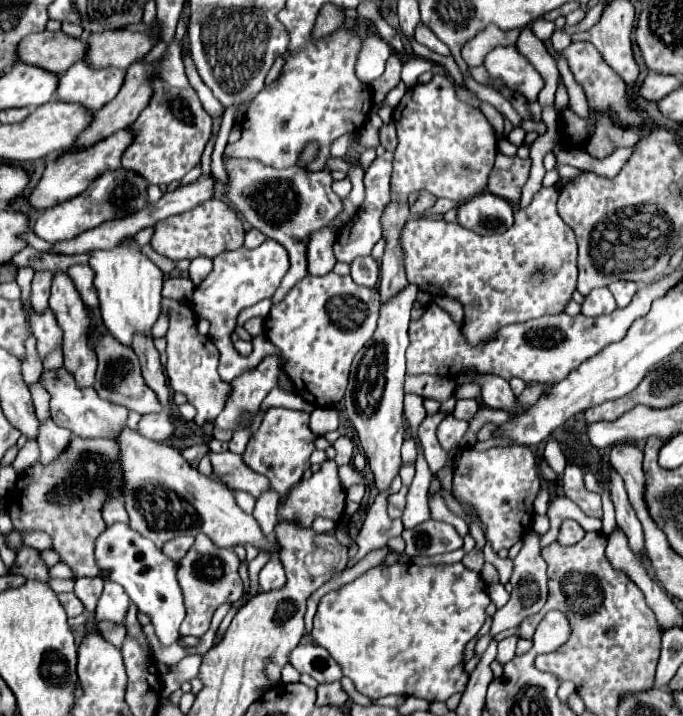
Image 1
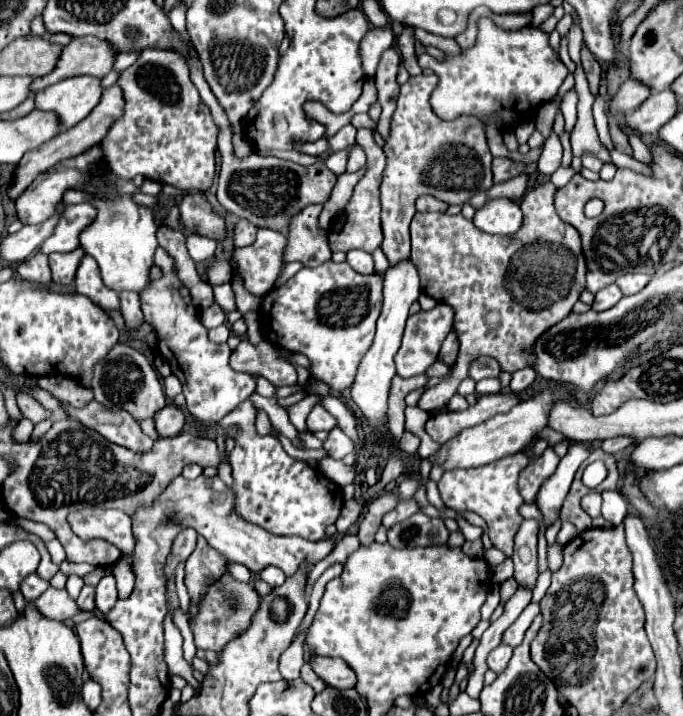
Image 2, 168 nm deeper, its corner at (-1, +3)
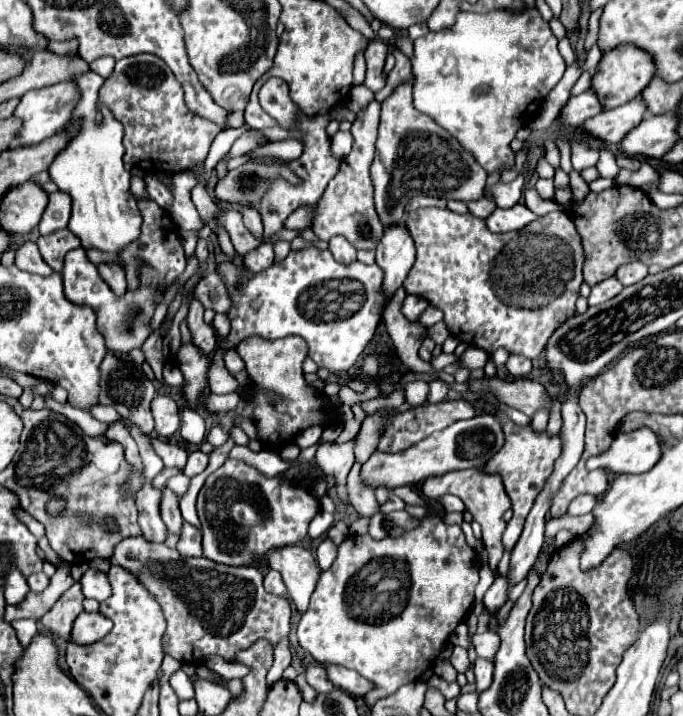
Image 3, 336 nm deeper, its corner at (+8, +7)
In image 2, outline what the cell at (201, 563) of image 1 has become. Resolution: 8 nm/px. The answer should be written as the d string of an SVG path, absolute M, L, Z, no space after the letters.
M198 538L194 552L186 560L186 586L192 602L196 604L210 582L222 574L226 574L226 558L212 550L204 538Z

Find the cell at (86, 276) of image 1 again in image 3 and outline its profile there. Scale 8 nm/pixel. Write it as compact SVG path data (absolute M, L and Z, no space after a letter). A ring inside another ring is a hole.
M75 248L65 256L65 268L63 268L63 286L65 286L65 296L75 302L75 304L87 304L95 310L97 314L97 328L99 332L105 336L107 340L107 350L115 352L115 354L125 354L131 352L133 348L139 348L147 336L151 334L149 330L149 320L155 312L155 302L153 302L153 290L155 290L155 282L157 282L157 274L151 268L141 268L141 280L143 286L137 292L127 292L123 298L115 298L115 294L111 292L111 288L99 278L97 266L89 262L87 254L83 248ZM137 312L137 318L131 320L129 314Z

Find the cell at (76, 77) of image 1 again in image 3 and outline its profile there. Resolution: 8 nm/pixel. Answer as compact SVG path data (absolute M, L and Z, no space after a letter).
M75 80L69 82L59 82L53 86L45 86L39 90L31 90L25 92L19 106L15 108L15 116L19 116L23 120L23 128L19 132L19 144L29 146L29 144L37 144L43 138L53 136L55 132L63 130L67 126L67 122L73 116L73 108L79 102L79 86L75 84Z

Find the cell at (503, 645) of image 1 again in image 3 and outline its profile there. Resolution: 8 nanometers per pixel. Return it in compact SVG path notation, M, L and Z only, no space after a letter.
M479 656L475 660L473 672L475 672L475 680L477 680L477 692L487 690L487 686L491 686L491 678L493 678L493 662Z

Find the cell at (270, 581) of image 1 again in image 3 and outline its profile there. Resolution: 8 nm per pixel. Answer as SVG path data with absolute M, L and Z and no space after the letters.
M269 570L267 572L267 576L265 576L265 590L271 592L271 594L279 594L279 596L285 596L287 594L281 576L275 570Z

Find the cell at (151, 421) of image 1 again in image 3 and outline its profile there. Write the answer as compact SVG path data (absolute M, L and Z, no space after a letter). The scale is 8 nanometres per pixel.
M157 396L151 402L151 412L155 418L155 432L163 438L173 436L179 426L181 426L181 418L179 418L179 406L173 398L169 396Z

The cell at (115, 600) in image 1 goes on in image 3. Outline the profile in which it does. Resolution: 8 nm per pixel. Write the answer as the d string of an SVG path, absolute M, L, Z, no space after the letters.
M89 568L83 578L81 578L81 586L83 586L83 594L85 598L93 598L97 602L103 602L111 596L111 584L105 572Z

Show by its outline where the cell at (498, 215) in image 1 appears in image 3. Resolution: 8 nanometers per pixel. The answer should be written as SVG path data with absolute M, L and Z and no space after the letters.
M515 204L511 208L495 208L485 218L485 224L491 232L511 232L527 226L535 218L537 216L525 204Z

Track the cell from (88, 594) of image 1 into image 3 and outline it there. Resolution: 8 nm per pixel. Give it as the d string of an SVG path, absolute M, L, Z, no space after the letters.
M75 582L75 584L53 604L53 608L41 618L41 622L43 622L55 636L69 638L73 620L77 618L79 612L83 612L83 592L81 592L79 582Z

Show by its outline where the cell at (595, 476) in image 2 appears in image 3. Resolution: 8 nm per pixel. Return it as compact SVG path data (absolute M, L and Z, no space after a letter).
M651 428L617 432L611 448L587 460L587 468L607 468L615 474L641 474L653 468L661 458L661 440Z

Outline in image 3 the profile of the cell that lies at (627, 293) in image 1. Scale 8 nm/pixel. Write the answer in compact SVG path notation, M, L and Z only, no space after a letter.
M629 262L629 264L623 264L615 276L623 286L631 286L647 276L647 266L643 266L641 262Z

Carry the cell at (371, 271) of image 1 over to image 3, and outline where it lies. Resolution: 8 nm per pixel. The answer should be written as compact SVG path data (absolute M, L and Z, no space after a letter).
M335 236L335 238L329 242L329 248L331 248L335 260L341 262L341 264L351 264L351 262L357 260L357 258L355 258L357 250L355 250L355 248L347 242L347 238L343 238L343 236Z

